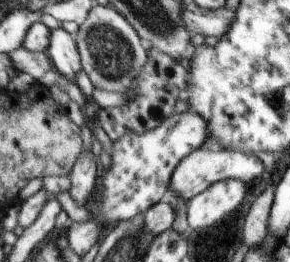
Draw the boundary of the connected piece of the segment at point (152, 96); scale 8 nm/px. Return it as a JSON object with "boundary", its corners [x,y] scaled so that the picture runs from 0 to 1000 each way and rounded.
{"boundary":[[[503,183],[503,195],[510,195],[510,225],[490,252],[486,279],[466,298],[466,324],[452,336],[479,347],[486,363],[476,363],[476,370],[431,405],[345,412],[331,431],[331,450],[338,469],[345,469],[345,485],[359,496],[359,508],[383,527],[417,527],[428,511],[441,508],[441,496],[486,511],[503,496],[545,485],[545,473],[555,473],[572,450],[583,450],[603,431],[600,393],[607,393],[610,355],[621,355],[638,340],[645,313],[634,305],[634,294],[648,294],[648,263],[641,263],[641,248],[590,229],[576,210],[524,191],[521,183]]]}

